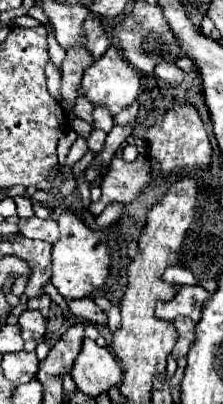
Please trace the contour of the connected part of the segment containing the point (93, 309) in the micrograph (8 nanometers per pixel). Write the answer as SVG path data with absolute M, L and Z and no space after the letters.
M80 298L80 300L68 300L68 308L70 312L84 320L84 322L92 322L92 324L106 324L106 312L102 312L92 298Z

